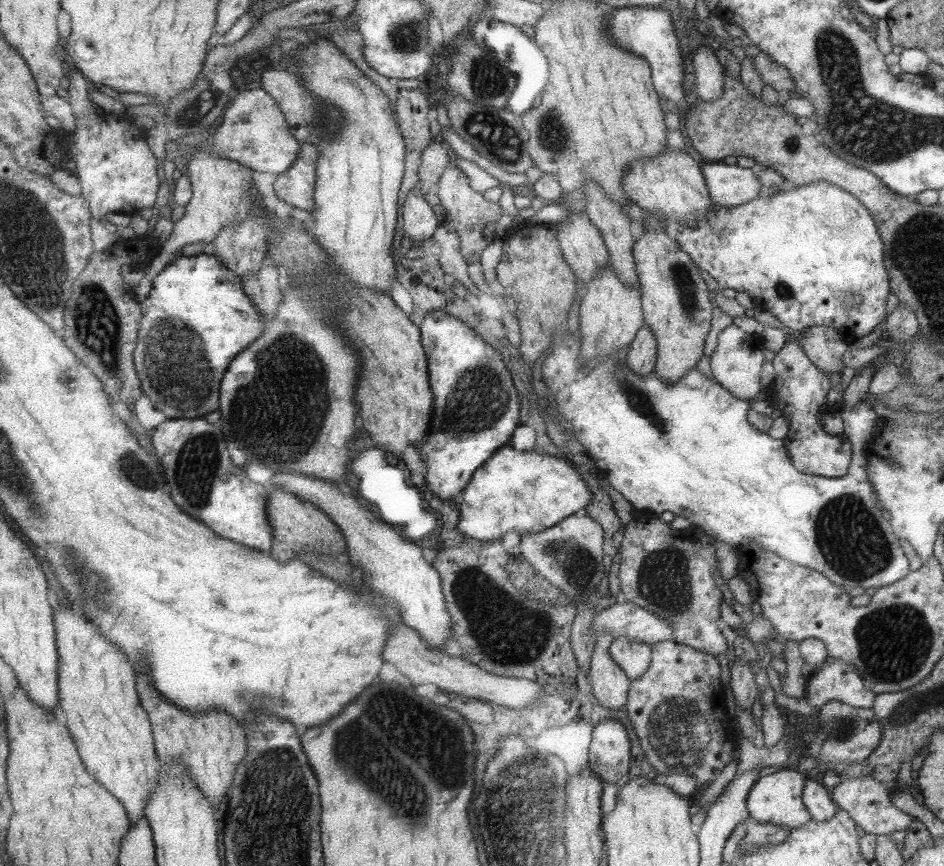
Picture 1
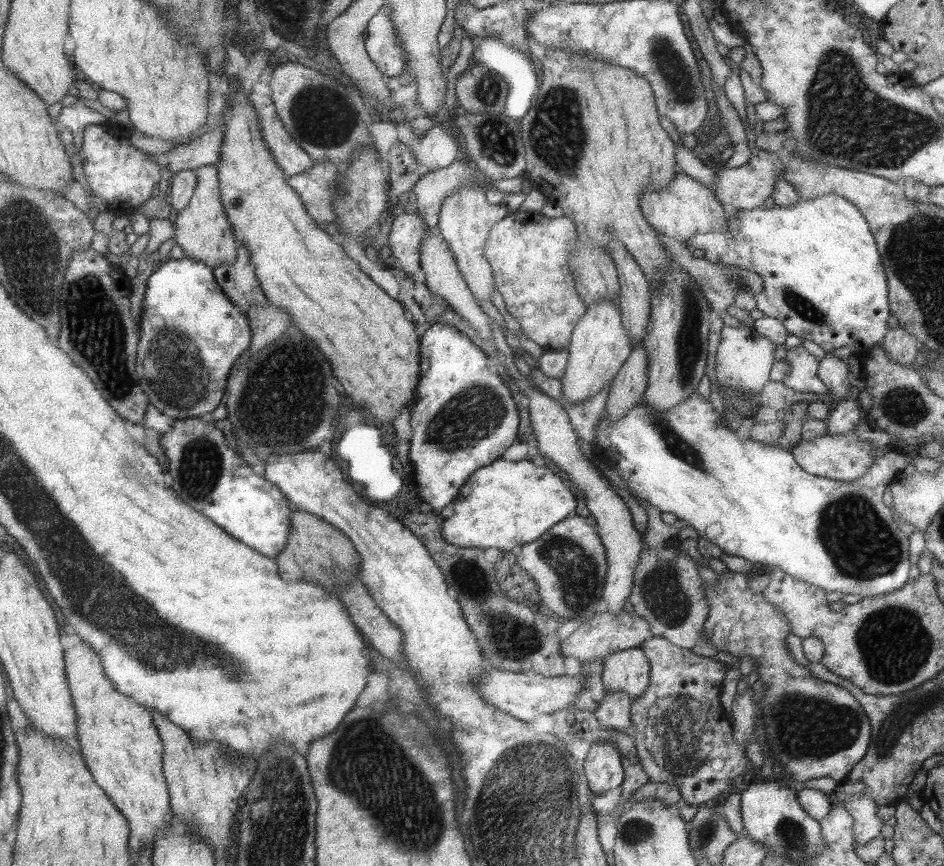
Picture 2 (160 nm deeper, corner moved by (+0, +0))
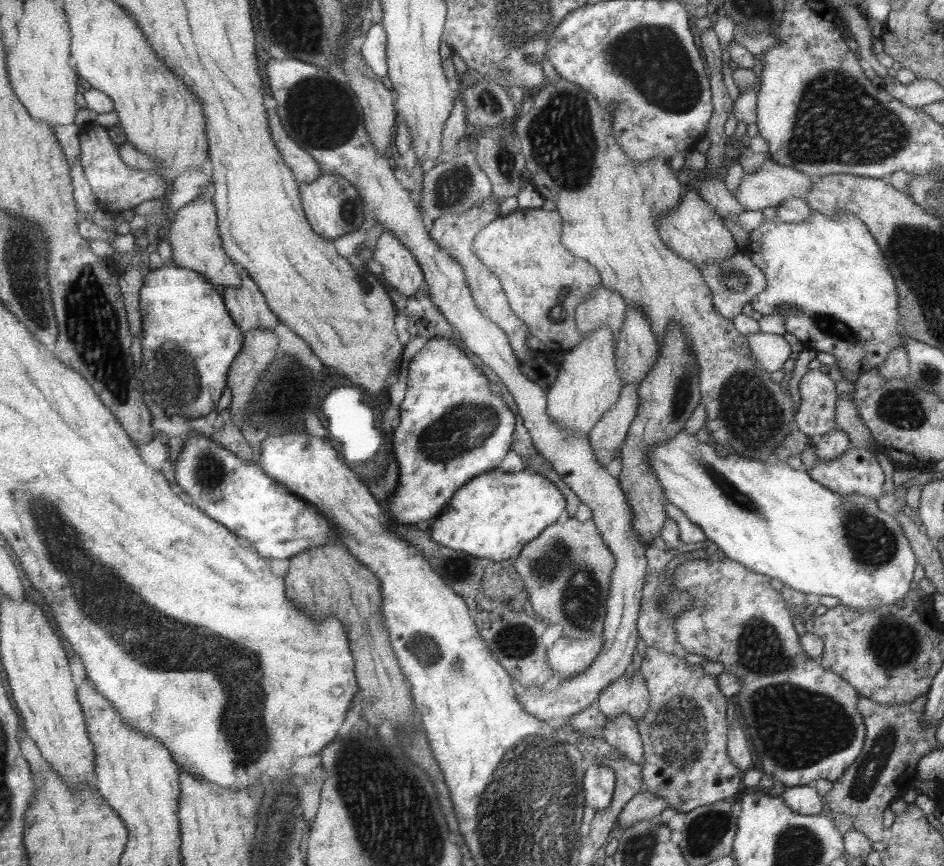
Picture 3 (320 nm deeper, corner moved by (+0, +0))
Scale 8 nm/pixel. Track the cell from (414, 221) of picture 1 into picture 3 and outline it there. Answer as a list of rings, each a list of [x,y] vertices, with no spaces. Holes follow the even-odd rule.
[[[384,231],[371,254],[373,267],[385,284],[390,284],[399,294],[413,296],[426,282],[416,256],[393,234]]]

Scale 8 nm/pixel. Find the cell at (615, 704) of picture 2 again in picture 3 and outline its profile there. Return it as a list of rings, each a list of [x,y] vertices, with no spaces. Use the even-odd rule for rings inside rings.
[[[620,714],[615,720],[606,720],[602,739],[629,762],[642,764],[642,740],[636,722],[626,714]]]

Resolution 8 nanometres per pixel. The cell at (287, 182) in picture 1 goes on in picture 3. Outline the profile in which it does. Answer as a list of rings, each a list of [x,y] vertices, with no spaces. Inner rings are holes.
[[[322,174],[311,184],[301,183],[304,209],[313,230],[323,238],[335,241],[346,234],[363,228],[367,219],[367,206],[360,192],[340,174]]]

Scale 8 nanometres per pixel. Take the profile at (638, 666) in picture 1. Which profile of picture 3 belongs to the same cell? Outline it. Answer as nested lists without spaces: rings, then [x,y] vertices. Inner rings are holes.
[[[629,668],[602,690],[595,700],[595,705],[606,716],[606,720],[615,720],[620,714],[626,714],[637,722],[648,712],[650,702],[651,697],[641,673],[631,673]]]

